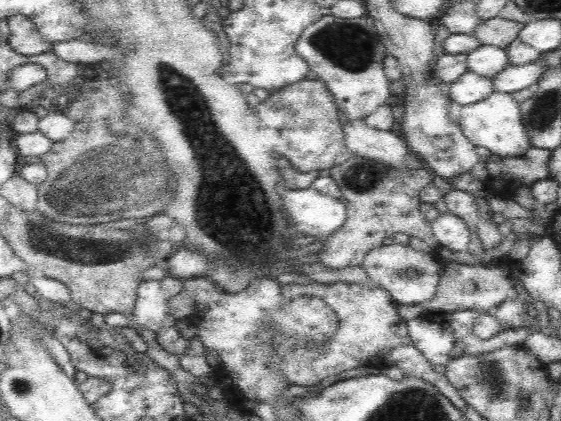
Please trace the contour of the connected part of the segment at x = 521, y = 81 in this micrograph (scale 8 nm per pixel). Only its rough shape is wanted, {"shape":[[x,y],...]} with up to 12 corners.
{"shape":[[538,60],[509,63],[493,76],[497,92],[512,94],[537,83]]}

